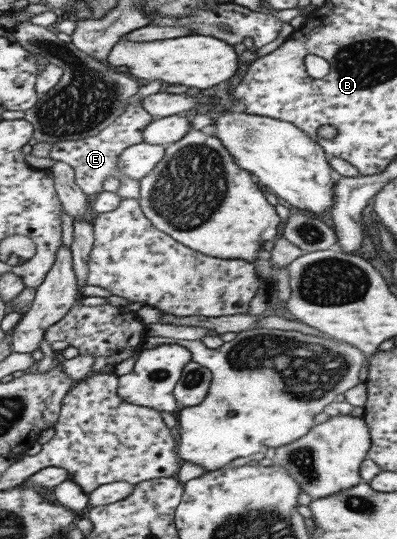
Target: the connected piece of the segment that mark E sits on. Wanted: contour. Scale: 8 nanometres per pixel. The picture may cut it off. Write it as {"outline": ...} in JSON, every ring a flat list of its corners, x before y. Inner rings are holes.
{"outline":[[133,102,128,105,128,108,120,115,120,117,109,125,98,135,87,137,79,141,61,141,52,148,49,156,52,160,68,163,75,168,76,183,81,187,81,190,90,197,95,197,99,193,103,193,103,183,109,177,116,178,120,182,124,179,122,169,119,168,119,161,122,159,122,154,135,145,146,141,145,133,157,119,149,111,145,110,141,102]]}

